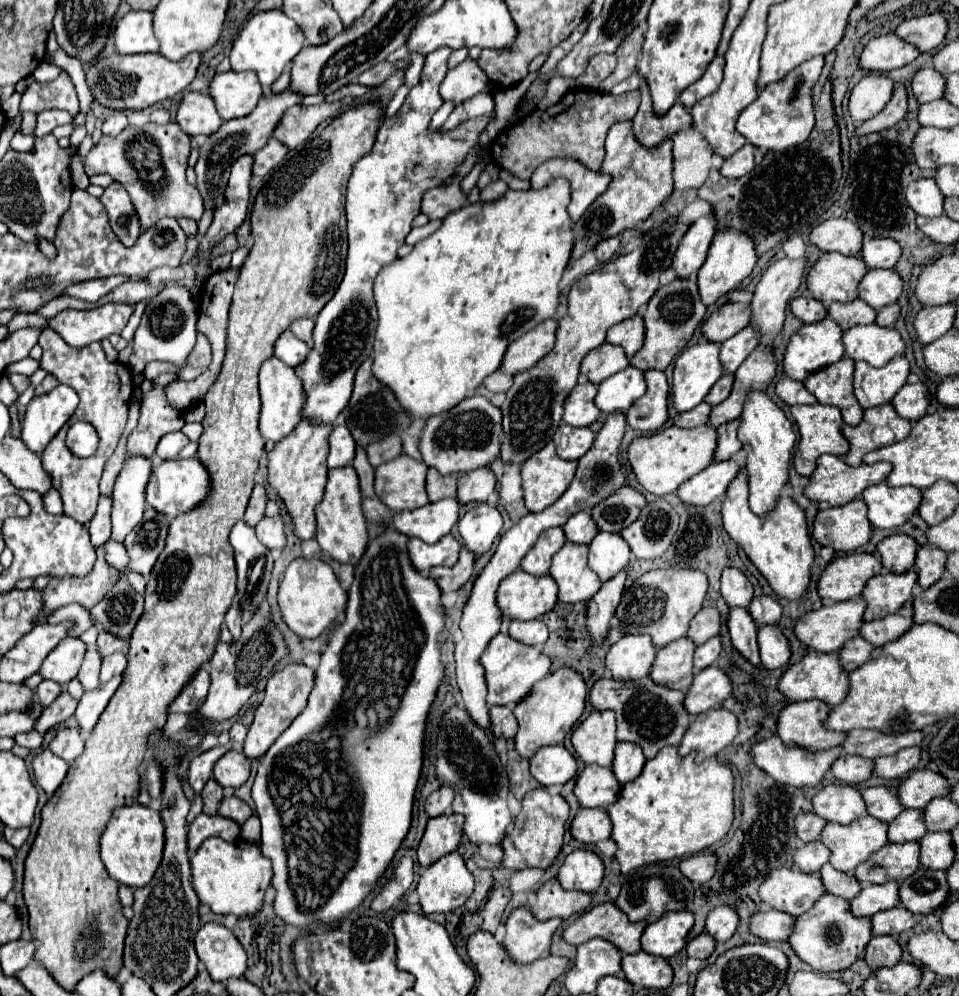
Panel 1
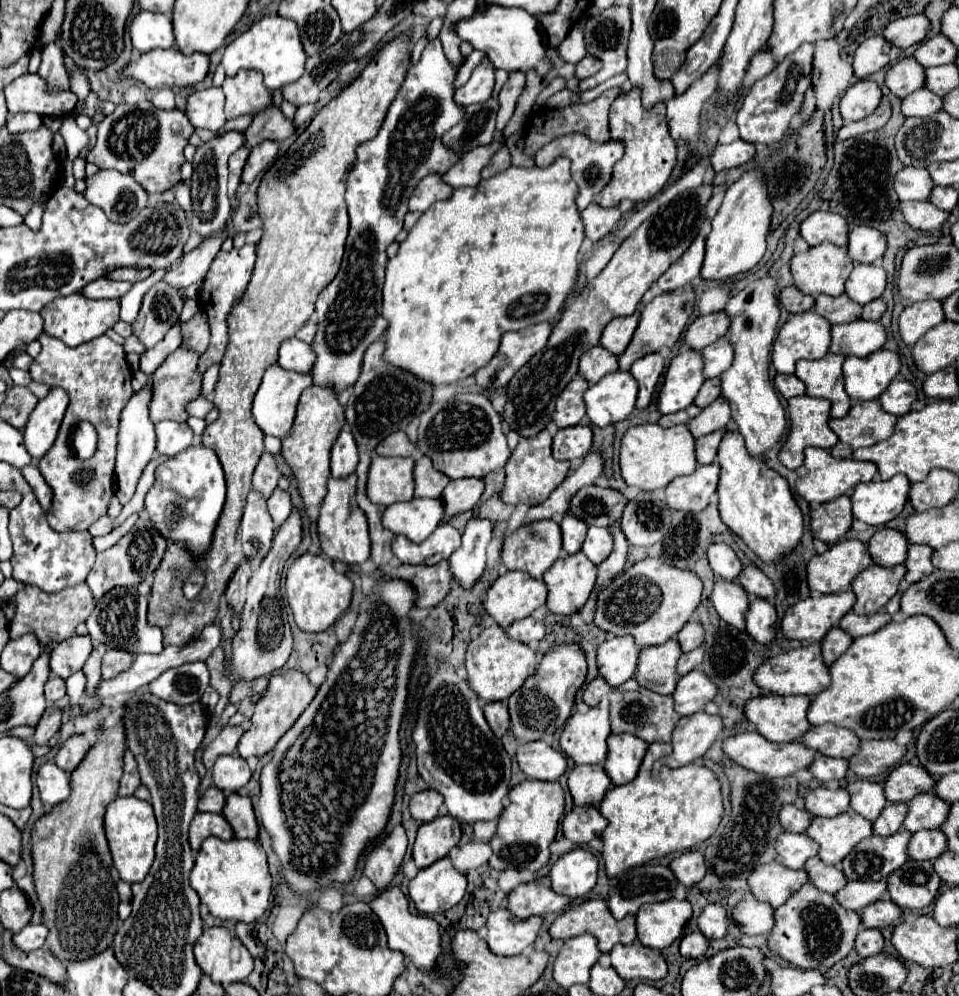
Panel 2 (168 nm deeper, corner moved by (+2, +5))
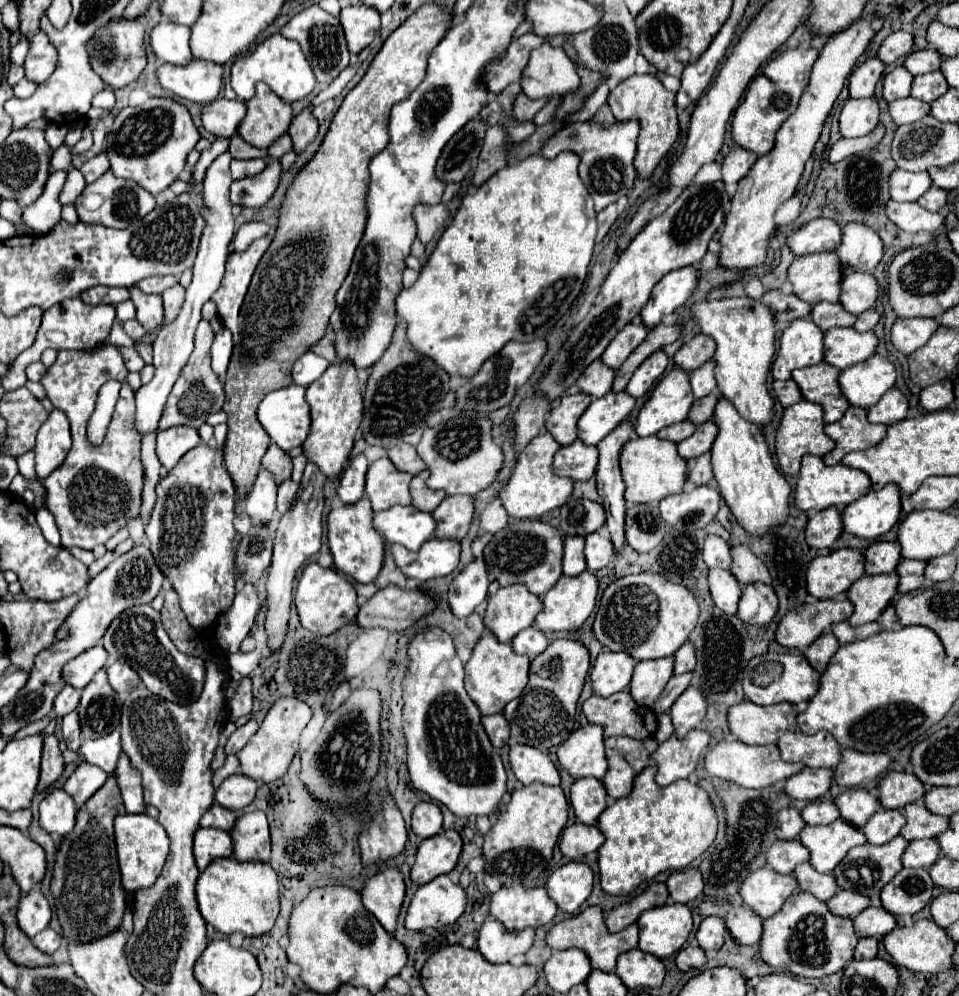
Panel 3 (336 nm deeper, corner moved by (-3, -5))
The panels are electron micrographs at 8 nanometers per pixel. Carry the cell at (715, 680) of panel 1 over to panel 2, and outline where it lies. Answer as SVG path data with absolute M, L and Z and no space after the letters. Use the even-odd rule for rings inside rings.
M695 669L685 677L681 677L673 691L675 711L681 717L693 715L701 711L701 707L709 703L715 697L715 693L717 693L715 683L709 683L709 677L701 669Z

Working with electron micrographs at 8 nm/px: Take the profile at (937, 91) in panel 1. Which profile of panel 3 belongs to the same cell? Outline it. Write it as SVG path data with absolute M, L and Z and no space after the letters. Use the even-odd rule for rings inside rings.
M902 65L894 67L886 77L884 77L884 99L890 103L890 101L896 101L896 99L902 99L906 95L910 95L910 85L914 83L914 75L904 69Z

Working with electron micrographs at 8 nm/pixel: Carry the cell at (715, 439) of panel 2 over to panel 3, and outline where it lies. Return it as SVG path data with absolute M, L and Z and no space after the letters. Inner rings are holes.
M704 453L702 457L690 459L690 461L688 461L688 469L690 469L688 479L690 479L694 485L706 485L706 483L710 483L710 481L714 479L710 453Z

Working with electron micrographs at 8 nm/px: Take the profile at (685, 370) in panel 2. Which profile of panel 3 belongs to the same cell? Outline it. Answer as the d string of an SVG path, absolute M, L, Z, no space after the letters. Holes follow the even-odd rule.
M674 367L654 387L650 399L638 415L636 435L656 435L662 427L688 419L694 395L690 393L690 373Z

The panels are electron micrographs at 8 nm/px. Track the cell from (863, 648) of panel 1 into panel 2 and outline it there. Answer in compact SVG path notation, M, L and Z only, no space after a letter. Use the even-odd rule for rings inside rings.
M833 627L827 631L827 635L821 639L821 657L825 665L831 665L849 645L851 645L851 637L845 635L845 631L841 631L839 627Z

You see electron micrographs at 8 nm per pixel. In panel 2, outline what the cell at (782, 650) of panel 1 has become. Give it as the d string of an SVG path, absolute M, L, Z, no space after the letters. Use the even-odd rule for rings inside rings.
M749 597L745 629L755 641L769 643L775 637L775 621L777 621L775 607L767 599Z

